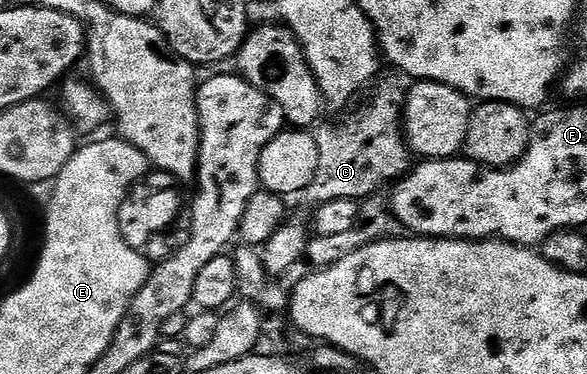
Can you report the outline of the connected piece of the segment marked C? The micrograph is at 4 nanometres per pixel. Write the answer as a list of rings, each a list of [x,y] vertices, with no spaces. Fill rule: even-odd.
[[[380,89],[365,105],[357,104],[347,114],[349,117],[345,121],[340,121],[337,125],[321,124],[315,130],[314,136],[318,143],[318,175],[302,194],[302,200],[306,204],[319,207],[338,199],[361,202],[370,194],[381,192],[385,188],[383,185],[391,186],[412,172],[414,154],[408,147],[408,138],[404,135],[404,99],[405,94],[396,89]]]

